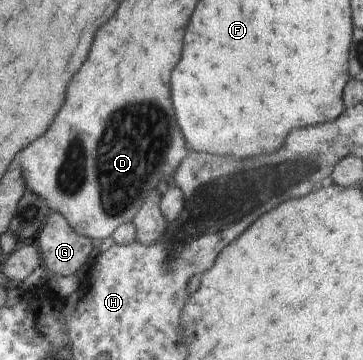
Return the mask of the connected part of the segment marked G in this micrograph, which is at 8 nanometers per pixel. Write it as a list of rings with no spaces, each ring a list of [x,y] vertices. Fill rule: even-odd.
[[[50,212],[38,233],[41,266],[55,276],[78,273],[93,249],[92,239],[78,235],[58,213]]]

